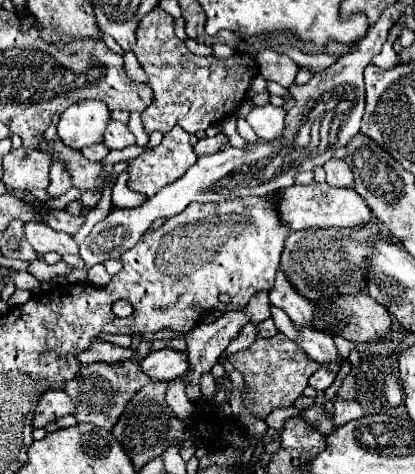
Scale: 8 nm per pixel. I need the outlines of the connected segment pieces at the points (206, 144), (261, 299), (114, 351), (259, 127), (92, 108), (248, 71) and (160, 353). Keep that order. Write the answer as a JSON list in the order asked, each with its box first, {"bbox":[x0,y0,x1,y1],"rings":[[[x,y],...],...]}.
[{"bbox":[195,133,227,155],"rings":[[[219,133],[217,137],[207,137],[207,139],[201,139],[197,145],[195,145],[195,153],[201,155],[209,155],[209,153],[217,153],[223,145],[227,143],[227,137],[223,133]]]},{"bbox":[245,291,271,323],"rings":[[[263,291],[263,293],[257,293],[255,297],[251,297],[251,301],[245,305],[245,311],[253,323],[259,323],[259,321],[265,321],[267,317],[271,317],[269,293]]]},{"bbox":[77,341,133,363],"rings":[[[97,341],[87,351],[77,355],[77,359],[81,363],[97,363],[97,361],[119,363],[119,361],[125,361],[125,359],[131,359],[131,357],[133,357],[131,349],[119,347],[119,345],[113,345],[113,343],[107,343],[107,341]]]},{"bbox":[247,107,285,141],"rings":[[[253,107],[253,111],[247,115],[247,123],[253,127],[253,131],[265,139],[265,141],[275,141],[283,135],[285,129],[285,109],[283,107]]]},{"bbox":[57,101,111,149],"rings":[[[77,101],[61,113],[57,133],[71,149],[103,143],[103,133],[111,121],[111,111],[101,101]]]},{"bbox":[133,7,257,135],"rings":[[[155,7],[139,21],[137,29],[133,53],[139,59],[147,75],[147,85],[153,91],[151,105],[141,113],[147,135],[155,129],[167,133],[175,125],[183,127],[187,133],[197,133],[211,125],[223,123],[243,103],[249,83],[257,73],[255,59],[243,51],[237,51],[227,59],[193,55],[175,35],[173,21],[175,19],[169,13]]]},{"bbox":[141,349,187,381],"rings":[[[157,349],[151,351],[141,363],[143,373],[147,373],[153,381],[173,381],[187,373],[187,353],[179,353],[175,349]]]}]

